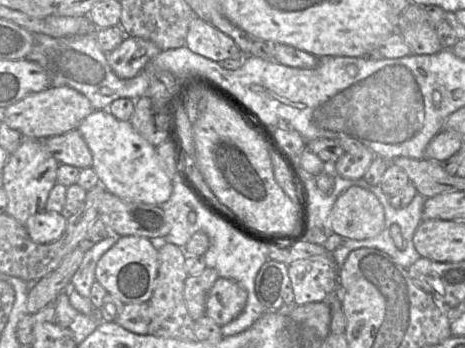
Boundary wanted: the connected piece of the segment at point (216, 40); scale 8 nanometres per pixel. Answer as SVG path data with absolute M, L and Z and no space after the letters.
M196 16L189 23L185 46L193 53L216 62L243 60L244 56L231 37Z

